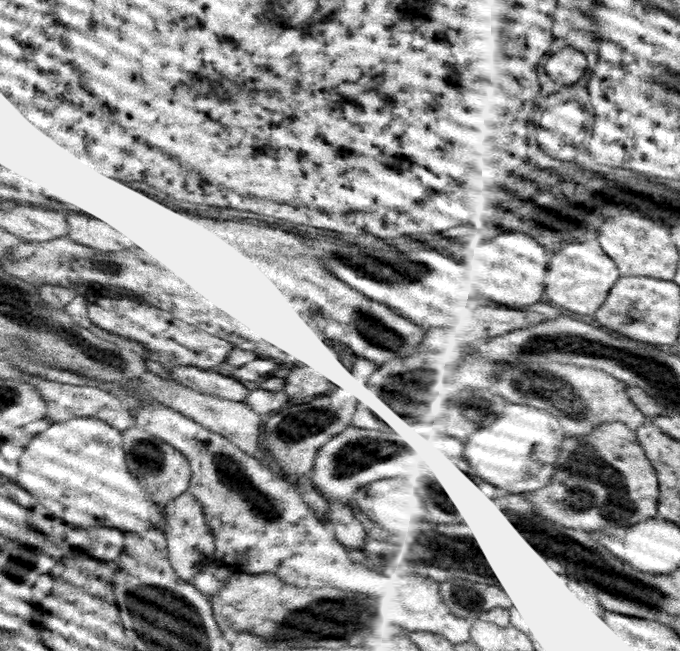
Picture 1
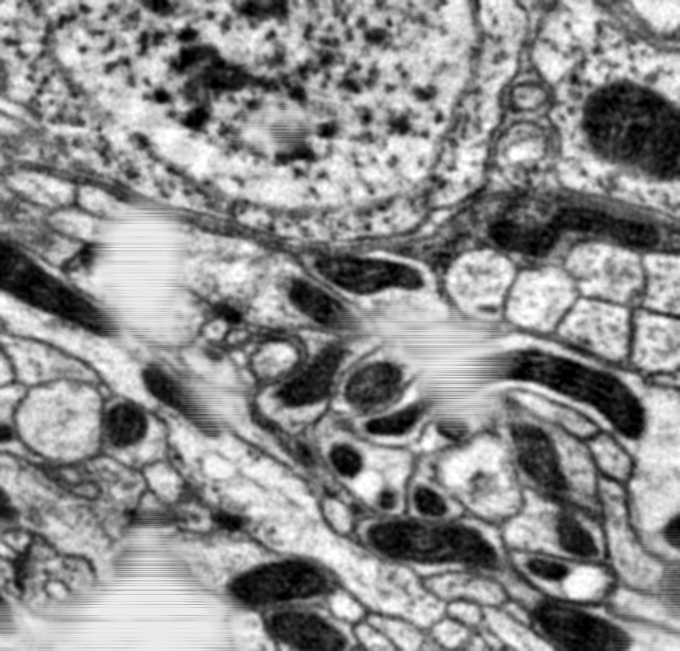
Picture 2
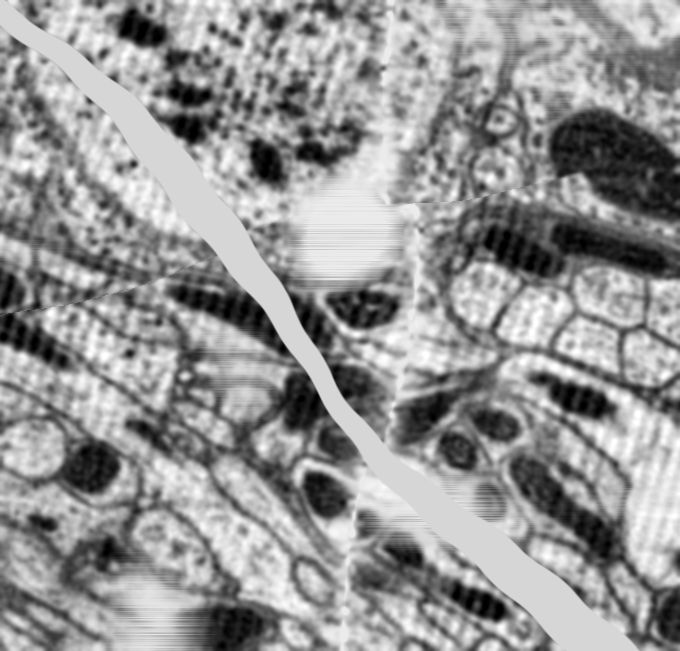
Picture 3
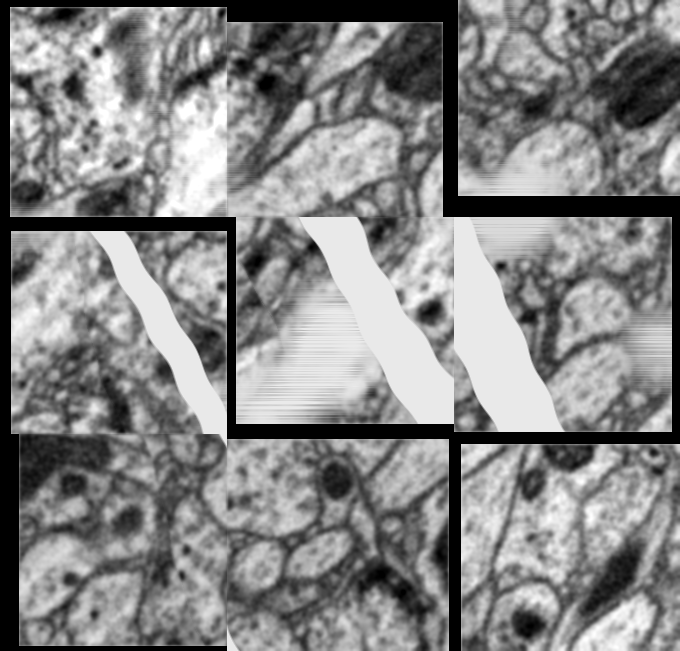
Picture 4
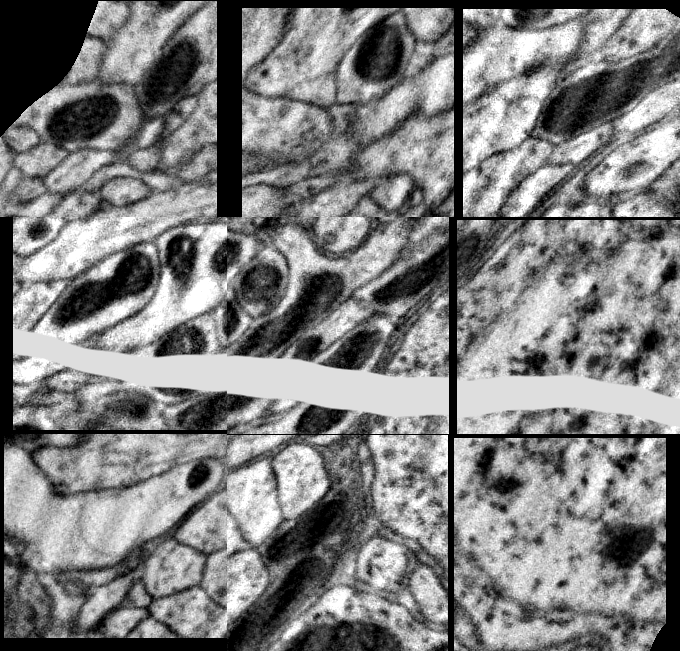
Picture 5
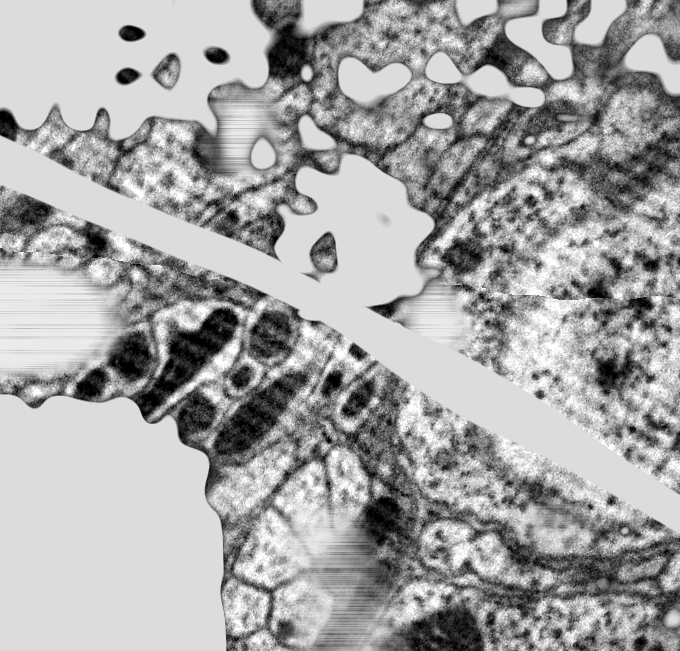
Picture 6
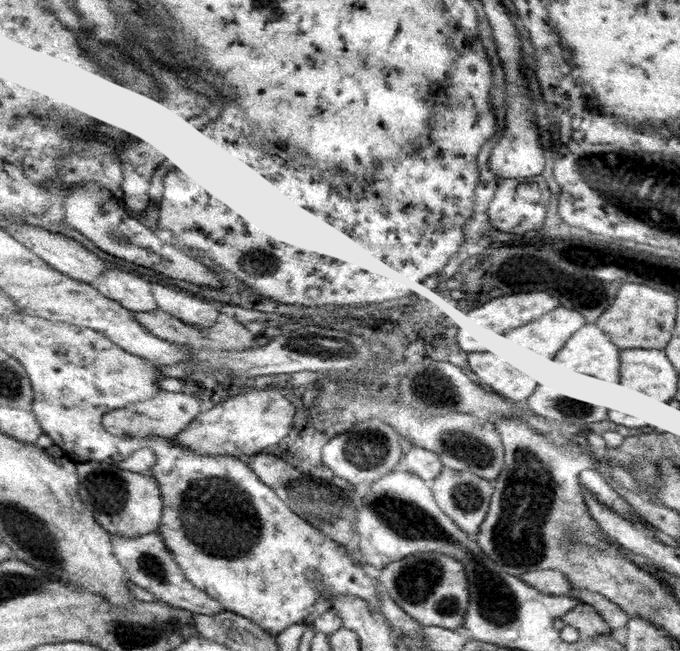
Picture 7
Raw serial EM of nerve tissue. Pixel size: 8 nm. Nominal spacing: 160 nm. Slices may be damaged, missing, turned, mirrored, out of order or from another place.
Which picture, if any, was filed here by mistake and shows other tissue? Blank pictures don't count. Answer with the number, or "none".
4

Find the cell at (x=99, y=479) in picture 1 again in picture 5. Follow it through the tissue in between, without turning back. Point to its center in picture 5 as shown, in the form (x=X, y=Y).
(x=428, y=13)

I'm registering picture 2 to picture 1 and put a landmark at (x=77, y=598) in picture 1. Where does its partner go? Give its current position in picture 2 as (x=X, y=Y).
(x=59, y=545)

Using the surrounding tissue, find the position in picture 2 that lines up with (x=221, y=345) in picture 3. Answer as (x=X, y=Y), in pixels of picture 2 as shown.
(x=240, y=306)

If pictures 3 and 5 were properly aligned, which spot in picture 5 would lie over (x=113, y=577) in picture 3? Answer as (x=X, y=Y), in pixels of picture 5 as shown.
(x=275, y=48)

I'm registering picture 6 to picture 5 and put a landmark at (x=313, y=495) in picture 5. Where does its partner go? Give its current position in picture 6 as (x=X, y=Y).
(x=364, y=501)

